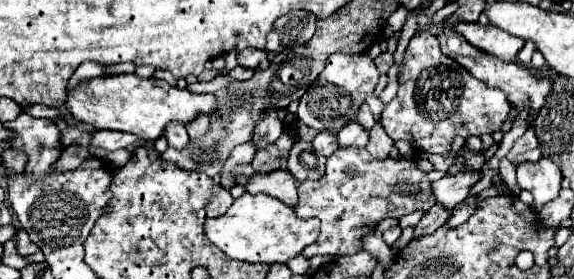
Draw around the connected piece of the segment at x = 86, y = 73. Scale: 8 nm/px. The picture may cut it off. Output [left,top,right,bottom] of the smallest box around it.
[67,61,104,90]

